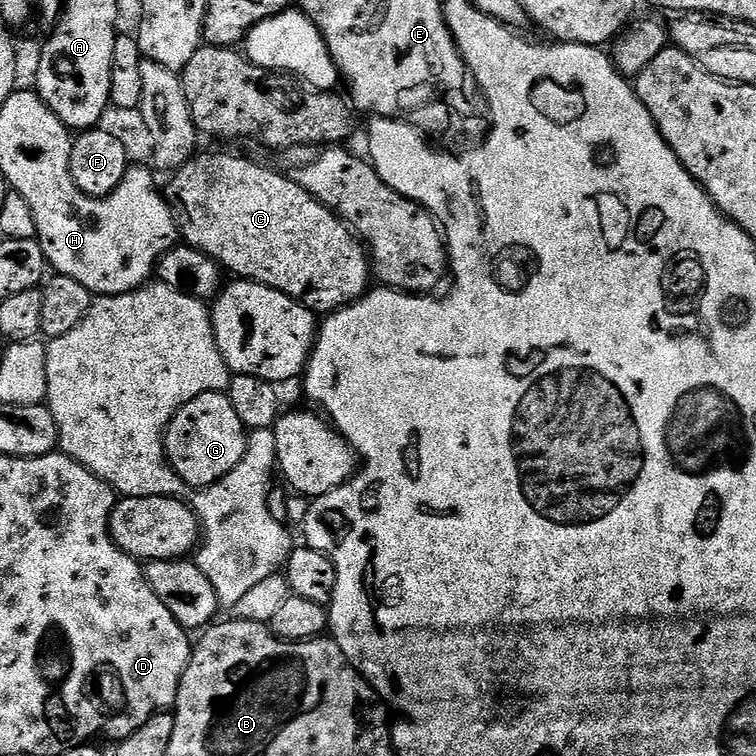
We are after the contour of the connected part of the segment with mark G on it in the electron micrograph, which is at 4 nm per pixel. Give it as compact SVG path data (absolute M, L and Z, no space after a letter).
M207 392L186 402L168 423L164 454L167 463L184 479L189 489L209 488L230 474L230 470L239 468L244 457L249 455L248 436L249 429L245 428L242 418L238 418L234 406L230 406L230 398L222 392Z

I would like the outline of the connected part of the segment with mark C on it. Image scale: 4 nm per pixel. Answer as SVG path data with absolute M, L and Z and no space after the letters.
M202 156L171 173L172 181L166 187L168 206L187 247L206 253L221 269L229 268L233 277L270 286L320 314L352 304L369 291L370 257L363 243L335 212L315 200L302 185L240 156Z

